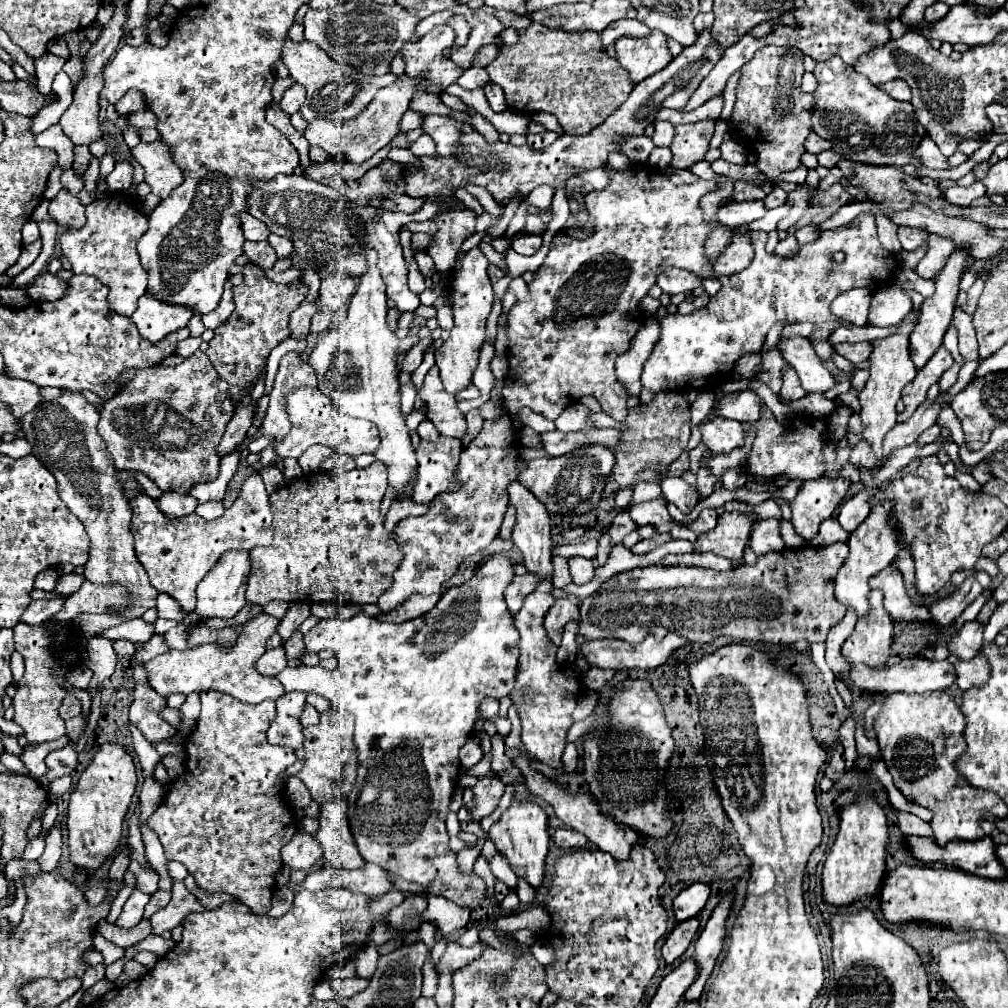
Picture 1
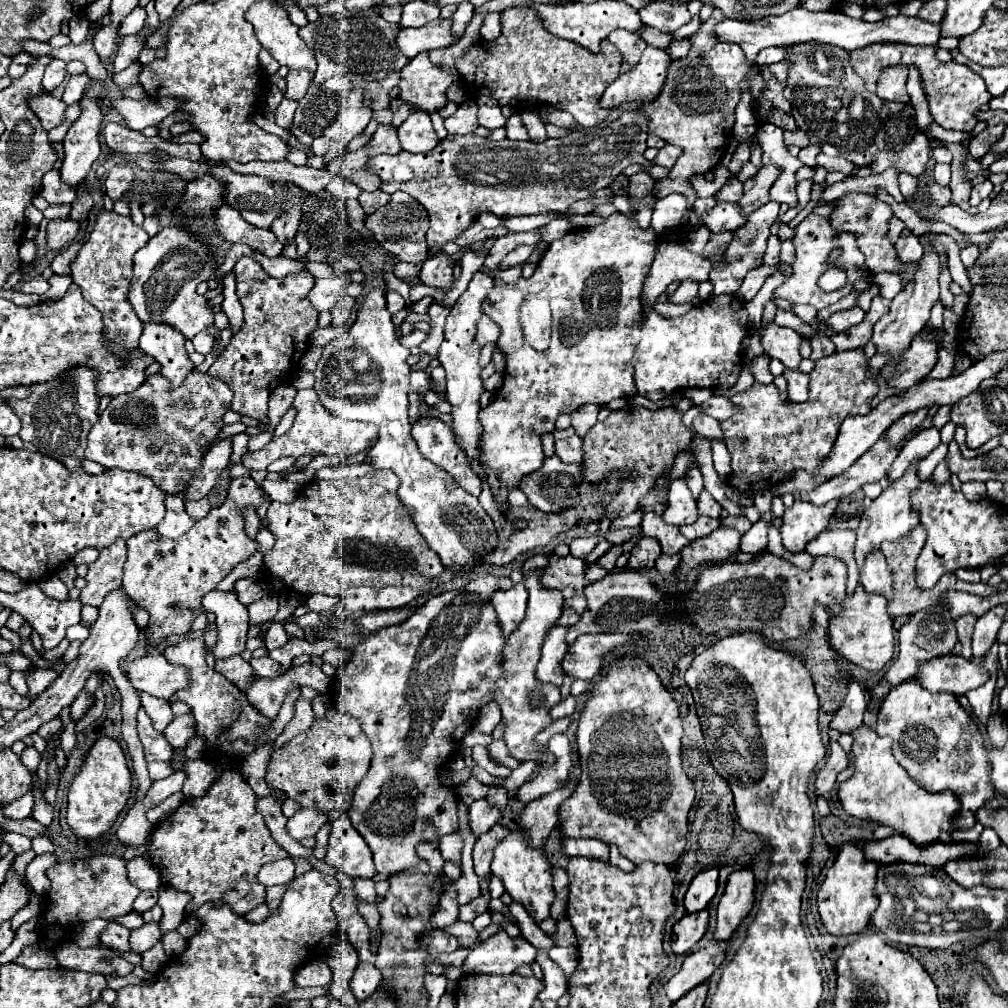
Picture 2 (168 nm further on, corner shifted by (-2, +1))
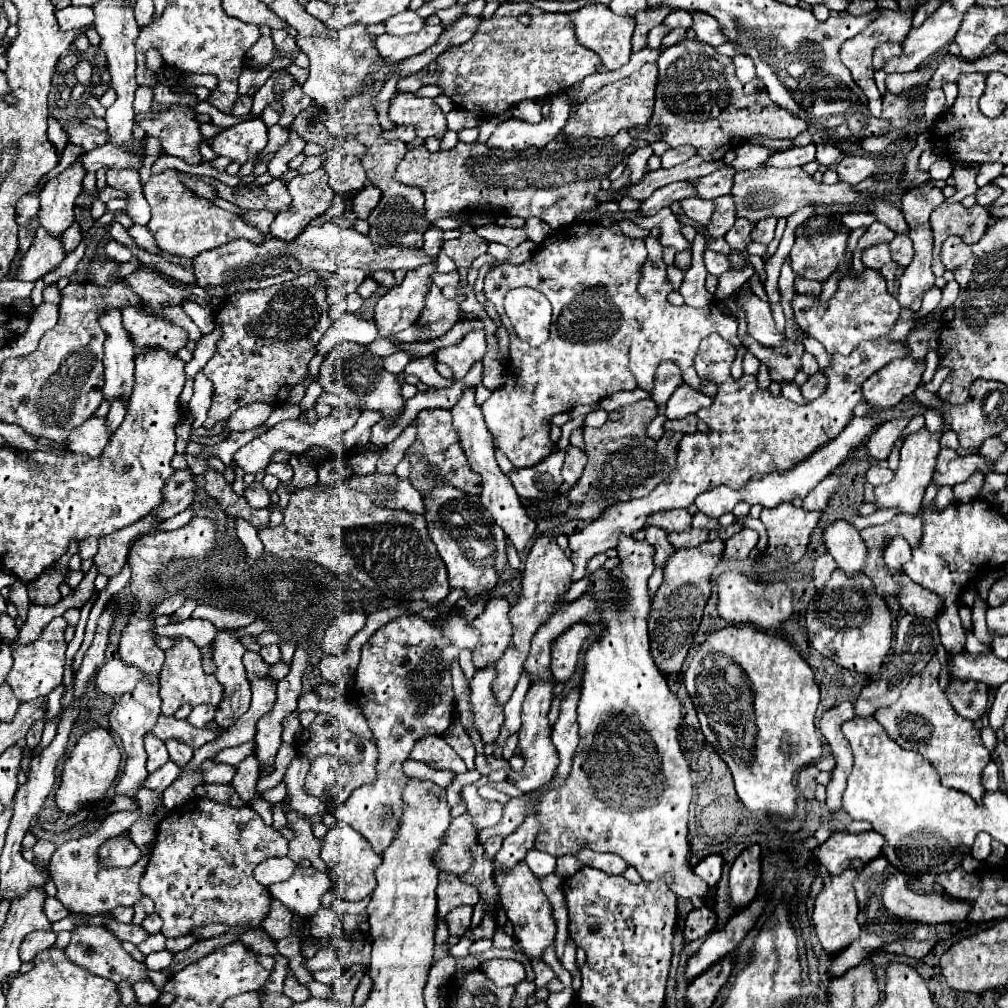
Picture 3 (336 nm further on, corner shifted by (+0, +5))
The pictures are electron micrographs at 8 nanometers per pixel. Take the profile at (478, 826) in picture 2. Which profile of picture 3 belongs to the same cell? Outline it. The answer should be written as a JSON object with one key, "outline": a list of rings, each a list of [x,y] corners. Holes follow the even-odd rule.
{"outline":[[[466,811],[464,815],[452,819],[444,839],[442,839],[442,847],[436,855],[438,865],[442,871],[450,871],[450,873],[466,873],[472,863],[472,851],[476,845],[476,827],[472,825],[472,815]]]}

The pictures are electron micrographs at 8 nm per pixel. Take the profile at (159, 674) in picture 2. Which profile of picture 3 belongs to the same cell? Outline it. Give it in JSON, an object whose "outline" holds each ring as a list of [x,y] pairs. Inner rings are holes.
{"outline":[[[110,659],[96,673],[96,687],[106,695],[116,695],[116,693],[122,695],[130,691],[138,681],[146,681],[146,673],[118,659]]]}

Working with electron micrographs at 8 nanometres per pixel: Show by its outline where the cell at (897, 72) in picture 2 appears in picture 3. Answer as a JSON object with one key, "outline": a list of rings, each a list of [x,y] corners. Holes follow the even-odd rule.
{"outline":[[[882,43],[874,49],[874,69],[882,69],[882,65],[886,65],[886,61],[898,57],[898,53],[902,53],[902,45],[898,43]]]}

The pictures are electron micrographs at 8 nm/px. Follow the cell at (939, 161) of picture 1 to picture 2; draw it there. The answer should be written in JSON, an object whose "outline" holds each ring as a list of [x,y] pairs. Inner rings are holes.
{"outline":[[[916,133],[912,141],[898,153],[878,153],[872,163],[868,165],[872,175],[880,175],[886,169],[894,169],[898,173],[908,173],[908,175],[922,175],[928,161],[930,161],[930,141],[926,135]]]}

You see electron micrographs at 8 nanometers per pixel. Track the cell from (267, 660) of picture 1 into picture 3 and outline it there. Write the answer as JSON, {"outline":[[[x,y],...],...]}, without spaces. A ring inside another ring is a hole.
{"outline":[[[246,651],[244,653],[244,667],[246,667],[246,675],[248,675],[250,681],[266,677],[268,671],[270,671],[270,665],[254,651]]]}

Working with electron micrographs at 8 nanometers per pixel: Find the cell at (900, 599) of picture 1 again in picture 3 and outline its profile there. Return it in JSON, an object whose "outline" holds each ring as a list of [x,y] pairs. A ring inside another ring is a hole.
{"outline":[[[834,521],[822,535],[826,549],[838,561],[838,567],[846,575],[862,573],[868,557],[868,547],[860,539],[858,531],[846,521]]]}

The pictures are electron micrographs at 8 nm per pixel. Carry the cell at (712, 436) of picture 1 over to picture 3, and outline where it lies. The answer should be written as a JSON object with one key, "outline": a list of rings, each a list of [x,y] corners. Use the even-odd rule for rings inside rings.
{"outline":[[[688,415],[684,419],[674,419],[674,421],[666,421],[664,429],[666,431],[680,431],[680,433],[694,433],[698,425],[698,417],[696,415]]]}

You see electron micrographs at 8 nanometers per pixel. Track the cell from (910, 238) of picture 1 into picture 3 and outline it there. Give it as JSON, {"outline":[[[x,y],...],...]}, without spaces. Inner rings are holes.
{"outline":[[[896,235],[890,241],[890,251],[892,251],[892,257],[898,265],[904,265],[904,267],[910,265],[914,249],[912,249],[912,241],[910,241],[908,235]]]}

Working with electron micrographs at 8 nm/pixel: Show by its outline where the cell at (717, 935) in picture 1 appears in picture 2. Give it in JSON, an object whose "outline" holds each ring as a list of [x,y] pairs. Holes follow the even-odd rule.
{"outline":[[[750,869],[734,871],[728,877],[724,895],[718,903],[718,927],[714,941],[730,941],[734,929],[750,913],[754,905],[754,873]]]}

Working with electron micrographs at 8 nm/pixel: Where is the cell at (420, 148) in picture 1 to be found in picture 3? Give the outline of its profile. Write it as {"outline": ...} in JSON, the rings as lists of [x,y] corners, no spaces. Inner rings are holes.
{"outline":[[[342,141],[328,153],[324,167],[334,193],[352,193],[368,185],[366,169],[360,161],[362,155],[366,155],[366,147],[354,141]]]}

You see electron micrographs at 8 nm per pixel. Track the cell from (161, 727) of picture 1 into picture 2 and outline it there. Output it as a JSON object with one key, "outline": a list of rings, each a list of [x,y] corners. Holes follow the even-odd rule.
{"outline":[[[140,707],[138,711],[138,737],[142,741],[144,747],[144,757],[148,763],[152,761],[170,761],[174,749],[168,745],[168,741],[164,741],[162,733],[156,733],[156,729],[152,727],[150,717],[144,713],[144,709]]]}

